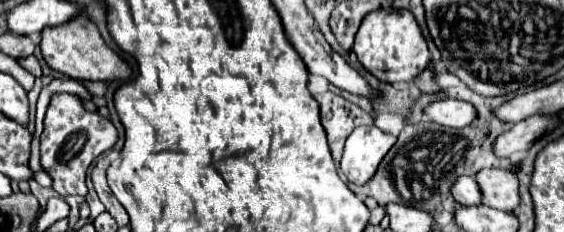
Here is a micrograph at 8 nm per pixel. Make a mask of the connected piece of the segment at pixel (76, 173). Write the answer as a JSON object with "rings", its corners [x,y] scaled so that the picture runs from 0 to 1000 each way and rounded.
{"rings":[[[96,401],[89,418],[82,504],[78,504],[78,573],[71,599],[71,711],[92,763],[92,815],[106,841],[152,841],[152,737],[160,703],[184,651],[195,651],[209,608],[209,565],[195,530],[195,513],[177,487],[163,487],[145,453],[138,409],[124,401]]]}

